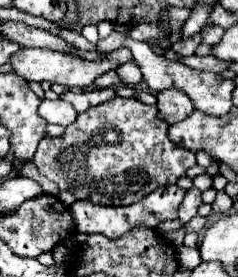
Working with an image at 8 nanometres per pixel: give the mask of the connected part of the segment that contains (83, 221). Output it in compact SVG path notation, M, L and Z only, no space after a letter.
M175 184L159 187L150 196L142 198L138 204L132 204L132 206L116 206L114 208L114 206L90 204L88 200L78 200L74 206L70 206L70 210L72 210L72 216L76 214L78 232L102 234L102 236L108 236L108 238L120 238L136 226L156 228L164 220L176 220L178 218L178 206L184 200L185 195L186 191Z

